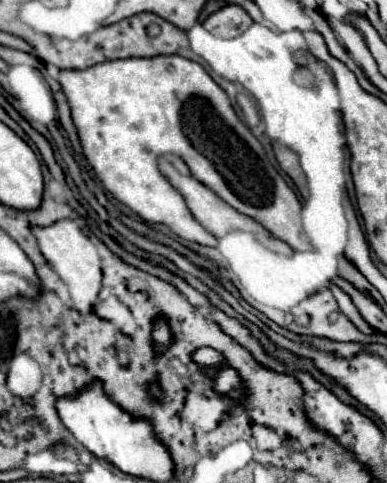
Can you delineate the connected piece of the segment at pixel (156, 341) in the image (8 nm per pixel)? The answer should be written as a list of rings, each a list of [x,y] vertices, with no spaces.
[[[156,316],[154,318],[150,338],[152,338],[152,348],[154,348],[154,352],[158,356],[170,350],[172,342],[174,342],[174,334],[172,334],[172,328],[170,328],[168,318],[164,318],[164,316]]]

